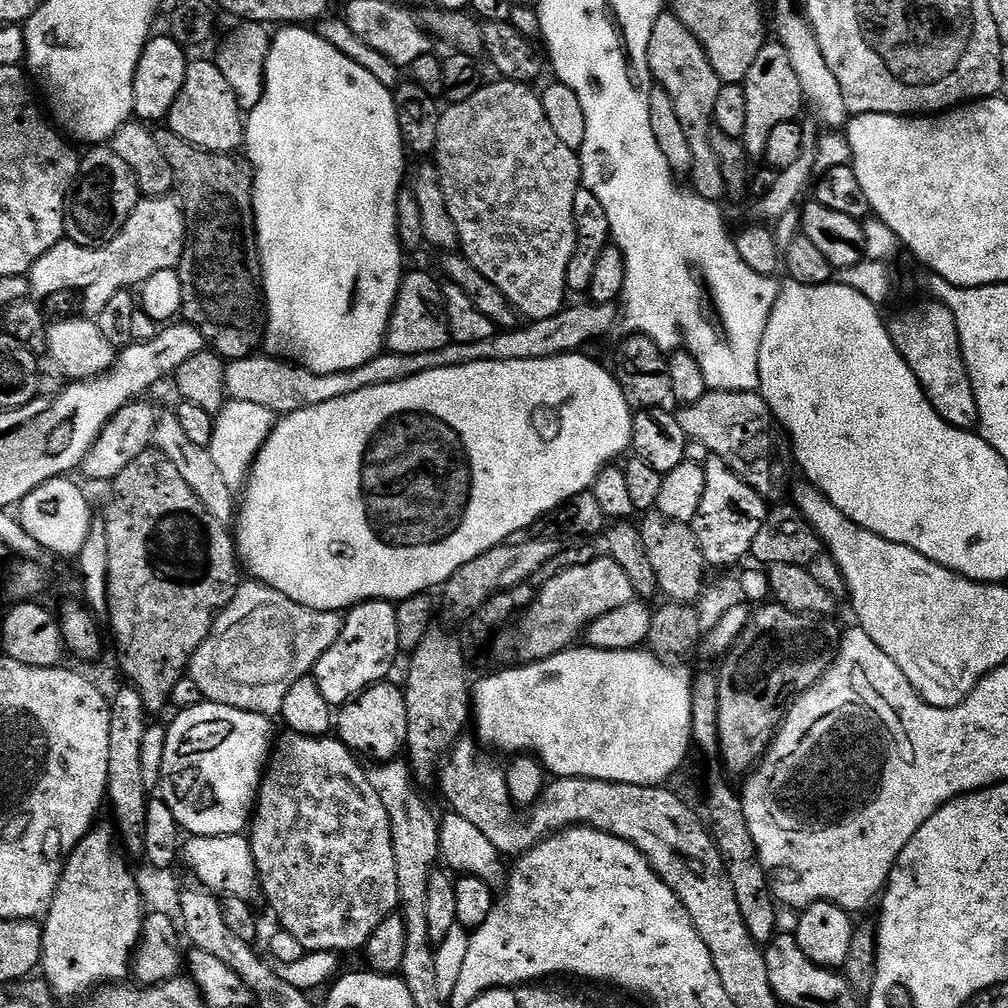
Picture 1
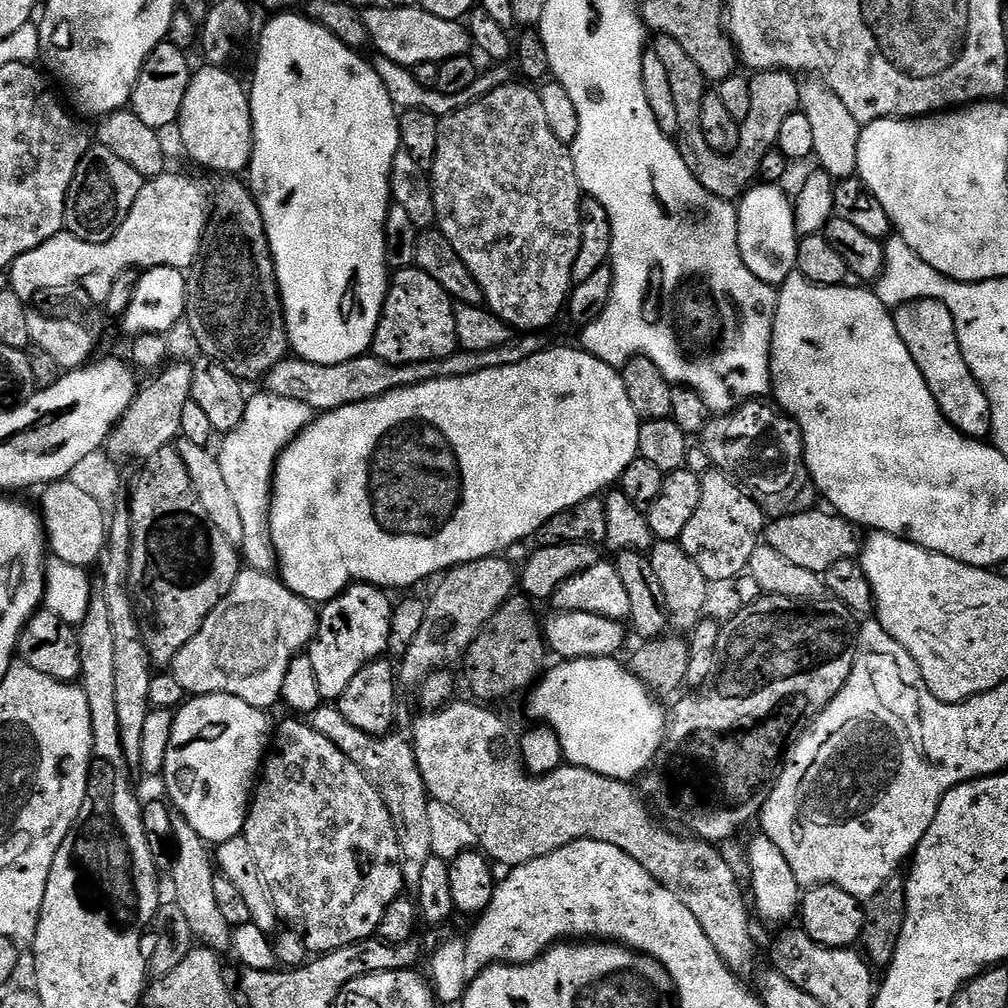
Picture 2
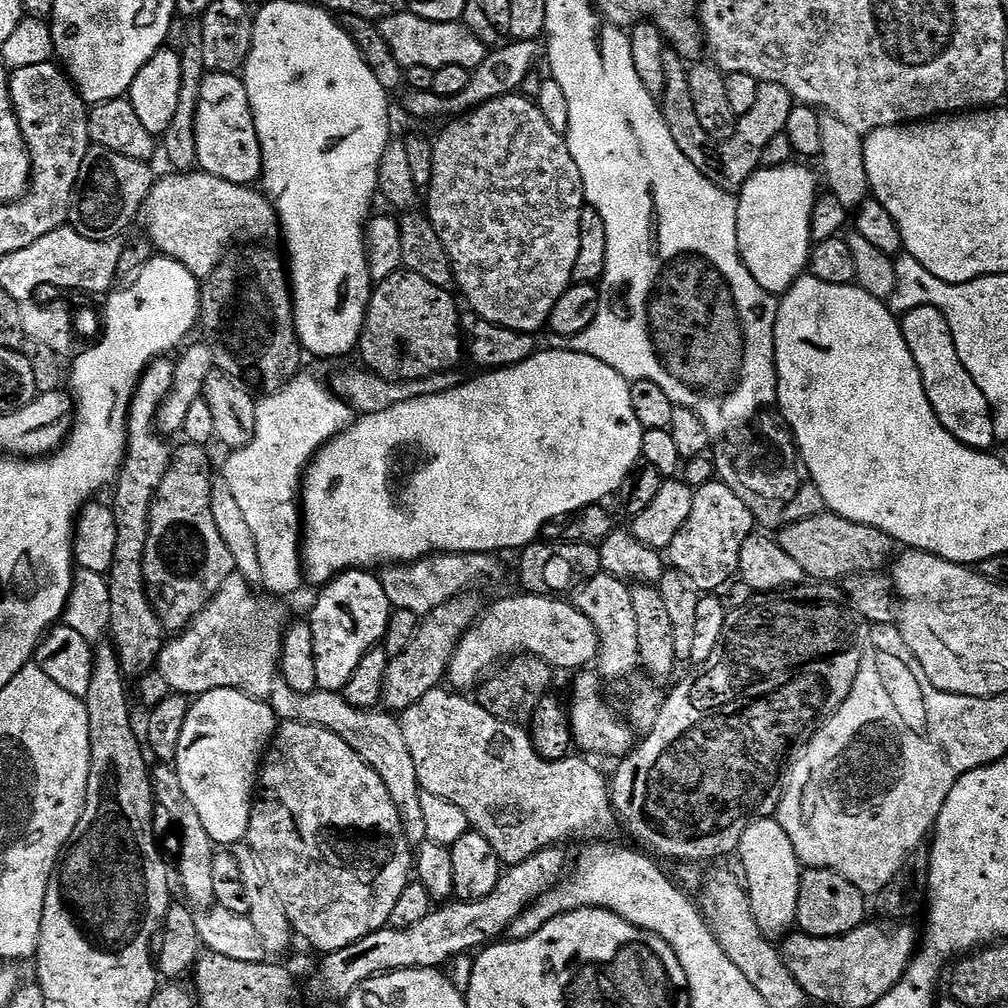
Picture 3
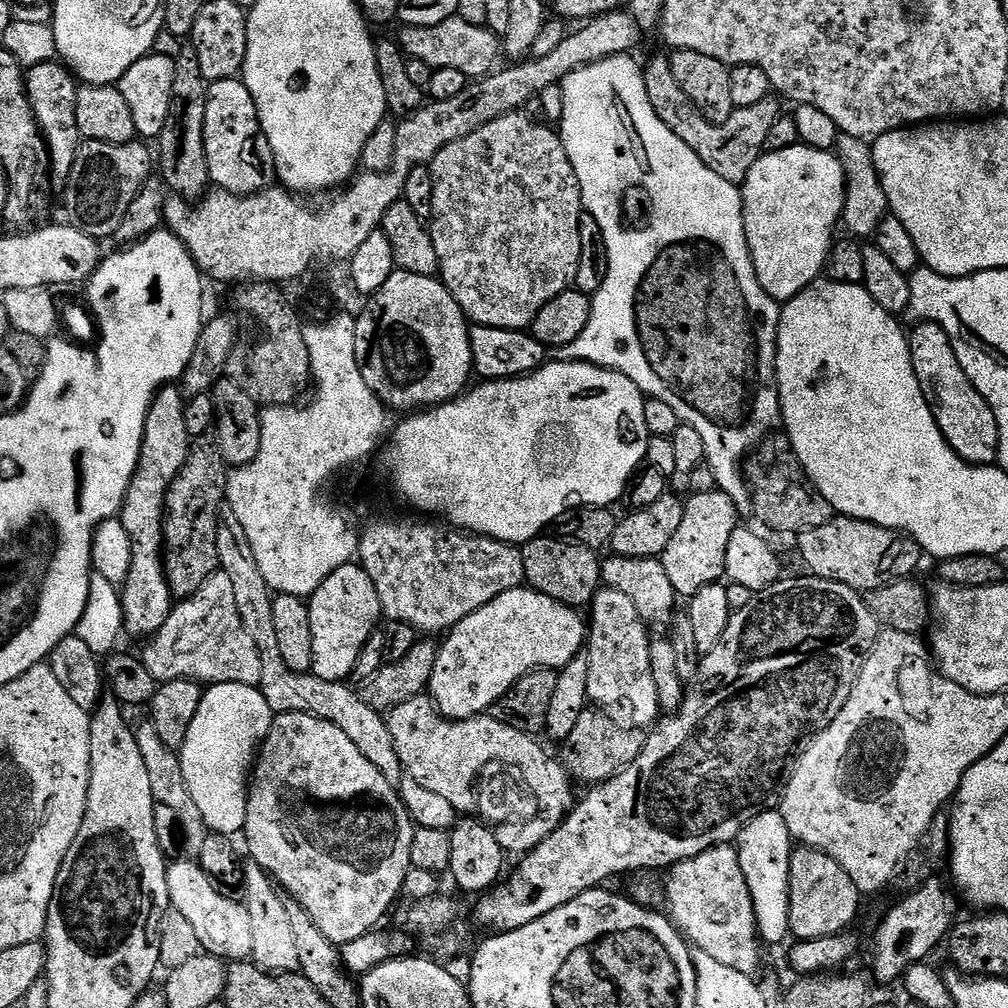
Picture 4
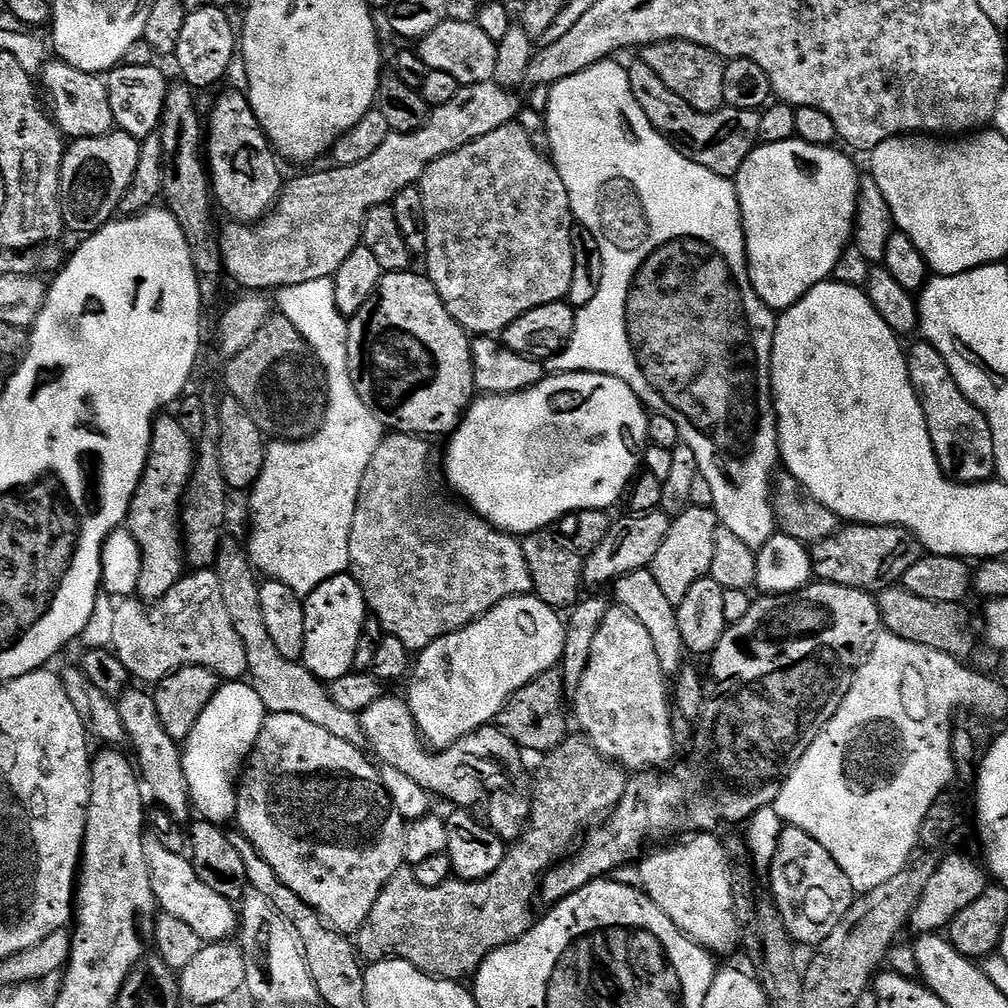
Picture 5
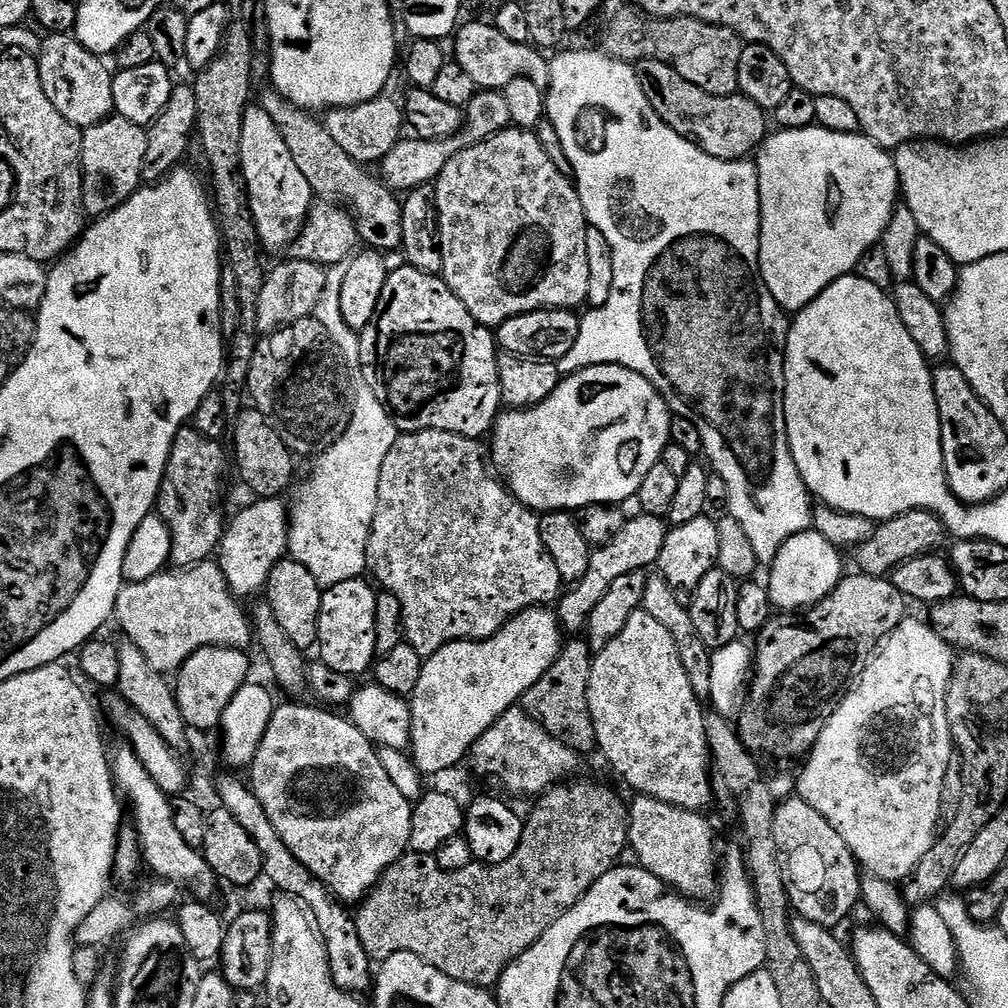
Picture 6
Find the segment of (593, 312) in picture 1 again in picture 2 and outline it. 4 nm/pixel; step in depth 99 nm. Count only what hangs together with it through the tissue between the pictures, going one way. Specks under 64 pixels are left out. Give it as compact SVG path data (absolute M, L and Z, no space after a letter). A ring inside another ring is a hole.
M524 334L513 338L506 346L486 352L465 352L457 350L453 356L417 364L391 364L382 362L378 357L365 354L350 362L337 364L315 364L299 358L285 358L278 366L271 368L262 384L267 392L278 398L290 398L312 408L313 413L333 412L342 406L366 402L372 398L382 398L399 388L418 386L422 382L434 382L442 378L466 378L466 374L478 374L498 366L514 366L526 358L541 351L541 337L536 334Z

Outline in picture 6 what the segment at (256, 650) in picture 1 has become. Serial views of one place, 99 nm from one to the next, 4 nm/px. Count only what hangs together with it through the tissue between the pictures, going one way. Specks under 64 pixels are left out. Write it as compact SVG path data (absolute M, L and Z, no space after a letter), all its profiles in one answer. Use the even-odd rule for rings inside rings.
M209 562L207 564L196 564L193 568L182 568L179 570L165 570L159 572L154 578L146 578L142 582L128 582L120 589L118 598L116 599L116 611L114 613L115 623L120 623L120 628L125 632L125 636L129 643L138 646L138 650L142 650L142 654L146 654L146 662L150 662L150 666L154 666L154 670L165 674L175 674L180 671L180 668L186 662L186 658L190 658L190 654L194 654L200 648L208 648L209 646L222 646L223 648L238 648L241 650L247 649L248 643L253 643L254 628L250 623L250 616L247 611L243 612L240 609L241 601L232 595L230 586L226 582L224 572L219 566L219 563Z

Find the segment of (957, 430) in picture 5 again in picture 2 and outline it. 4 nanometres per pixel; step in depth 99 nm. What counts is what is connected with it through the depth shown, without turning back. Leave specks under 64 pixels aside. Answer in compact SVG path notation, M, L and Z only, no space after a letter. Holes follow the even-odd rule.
M922 298L895 308L892 321L898 326L898 338L910 350L914 366L926 378L926 386L930 386L930 394L934 394L934 402L938 402L938 410L942 410L948 424L970 440L984 440L992 431L990 402L970 366L966 366L966 358L962 358L962 346L958 346L958 330L954 330L950 310L934 298Z

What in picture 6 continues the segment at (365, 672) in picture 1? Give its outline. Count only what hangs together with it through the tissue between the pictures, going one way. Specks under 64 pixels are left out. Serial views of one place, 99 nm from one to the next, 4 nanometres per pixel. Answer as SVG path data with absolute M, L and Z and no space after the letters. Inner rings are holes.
M361 578L358 580L351 580L350 582L338 582L332 588L323 589L320 598L320 611L318 613L318 649L320 648L319 659L326 666L330 666L330 670L338 670L338 674L346 674L353 678L360 678L360 675L364 671L371 669L373 667L374 661L377 659L378 653L376 651L376 627L374 626L374 610L376 609L376 598L378 595L377 589L373 587L371 583L367 584L367 579Z

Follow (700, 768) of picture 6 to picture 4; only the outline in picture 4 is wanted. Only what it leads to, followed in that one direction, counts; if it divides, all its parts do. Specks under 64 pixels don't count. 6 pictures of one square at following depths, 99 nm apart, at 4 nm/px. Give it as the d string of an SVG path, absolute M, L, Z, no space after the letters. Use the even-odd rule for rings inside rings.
M601 587L591 602L590 611L592 611L592 624L590 620L590 631L586 636L586 655L588 665L590 666L590 678L586 678L589 701L591 701L599 711L606 713L610 719L615 720L616 723L621 726L627 726L629 729L651 729L653 725L661 719L662 711L659 704L658 689L654 684L654 674L651 673L650 648L652 640L650 639L650 635L648 636L647 630L649 631L649 629L646 627L645 620L638 614L634 602L630 602L630 598L626 598L626 594L618 594L618 590L614 590L613 588Z

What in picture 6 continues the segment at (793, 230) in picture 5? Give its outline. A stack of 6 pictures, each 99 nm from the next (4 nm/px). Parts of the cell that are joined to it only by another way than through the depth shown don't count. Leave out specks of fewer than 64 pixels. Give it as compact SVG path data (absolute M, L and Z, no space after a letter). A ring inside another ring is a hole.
M819 126L803 128L802 130L776 130L765 139L754 156L754 163L758 170L758 194L760 195L760 273L766 282L766 290L774 294L774 302L789 314L801 312L822 290L826 290L838 278L851 276L856 267L860 265L862 254L877 247L881 243L888 223L896 214L898 197L901 195L900 179L896 173L895 159L885 149L878 147L874 141L863 134L851 132L850 134L838 134Z

